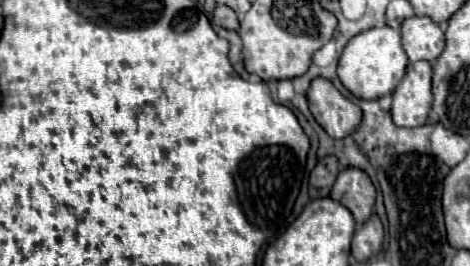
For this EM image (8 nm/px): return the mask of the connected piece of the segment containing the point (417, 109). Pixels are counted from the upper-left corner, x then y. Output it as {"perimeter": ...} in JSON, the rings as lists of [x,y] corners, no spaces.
{"perimeter":[[[429,61],[409,63],[403,81],[393,93],[391,115],[397,127],[419,127],[427,123],[433,103],[431,75],[433,69]]]}

